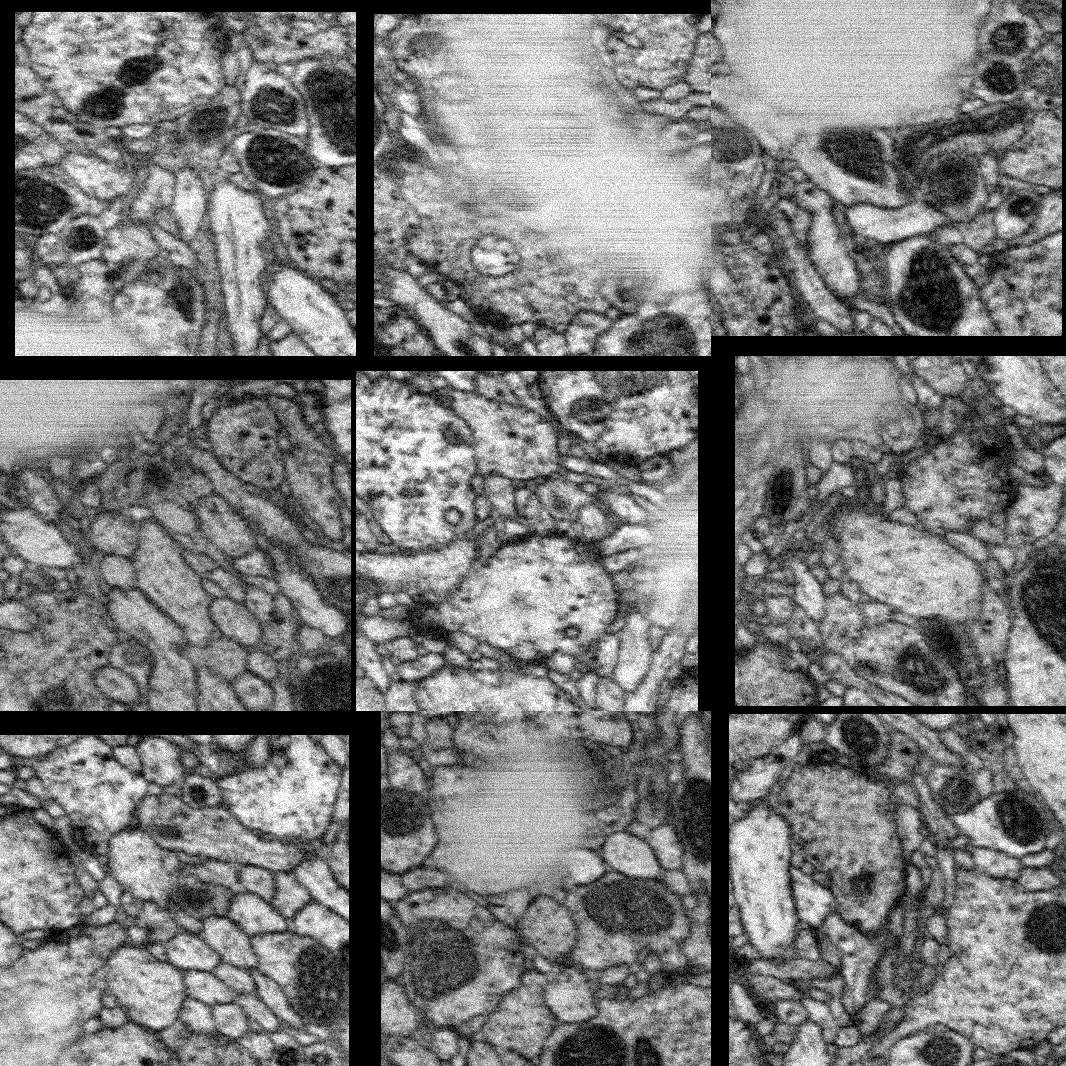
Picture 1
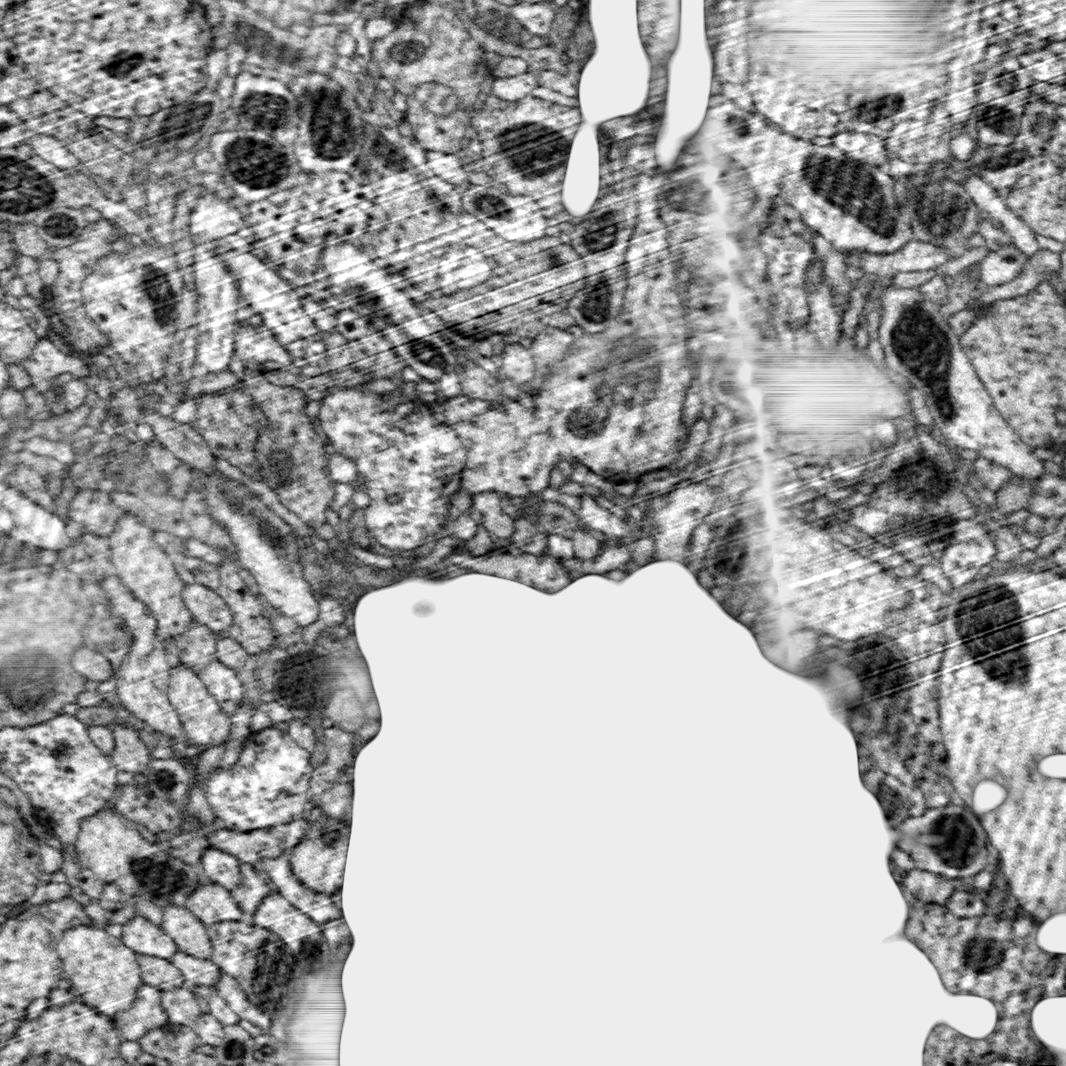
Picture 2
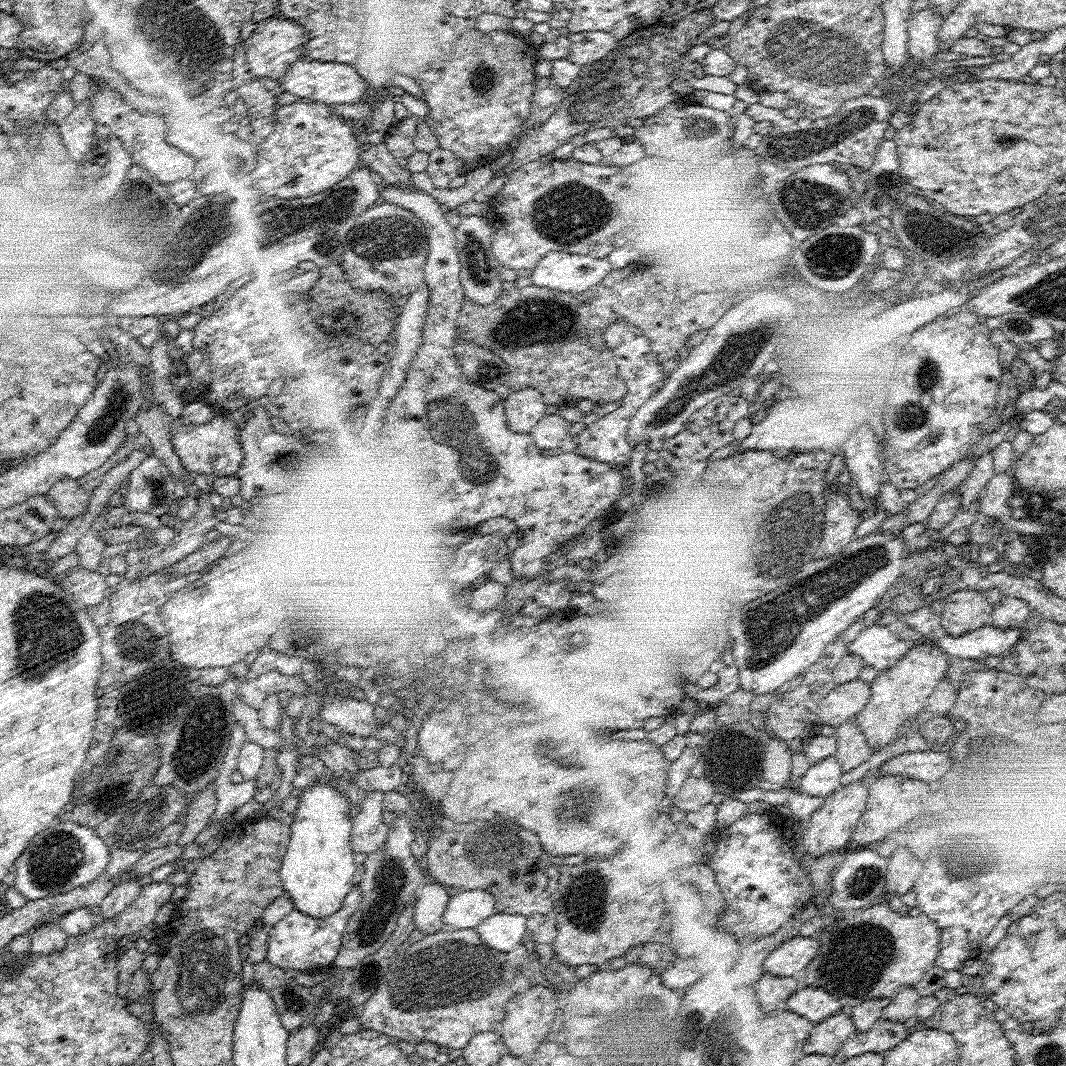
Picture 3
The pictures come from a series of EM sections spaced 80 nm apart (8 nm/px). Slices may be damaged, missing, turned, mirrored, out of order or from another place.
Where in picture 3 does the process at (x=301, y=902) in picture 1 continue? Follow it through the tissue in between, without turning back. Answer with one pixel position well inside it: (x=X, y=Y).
(x=772, y=991)

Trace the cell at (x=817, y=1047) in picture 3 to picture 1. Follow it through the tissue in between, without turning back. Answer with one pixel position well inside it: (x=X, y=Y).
(x=233, y=945)

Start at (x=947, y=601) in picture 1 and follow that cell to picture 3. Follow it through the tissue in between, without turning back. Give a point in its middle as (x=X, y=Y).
(x=233, y=609)

